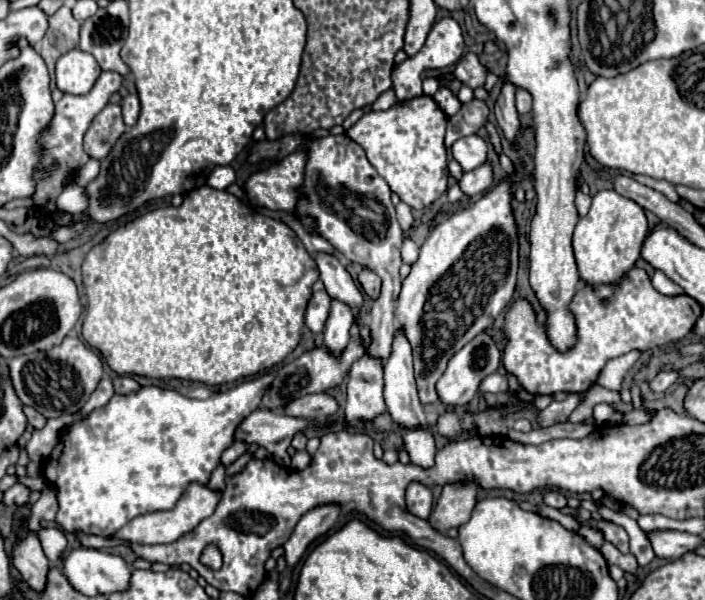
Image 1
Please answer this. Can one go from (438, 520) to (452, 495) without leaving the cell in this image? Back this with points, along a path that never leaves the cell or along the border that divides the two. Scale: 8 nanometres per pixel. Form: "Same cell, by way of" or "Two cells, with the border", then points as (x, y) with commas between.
Same cell, by way of (439, 507)

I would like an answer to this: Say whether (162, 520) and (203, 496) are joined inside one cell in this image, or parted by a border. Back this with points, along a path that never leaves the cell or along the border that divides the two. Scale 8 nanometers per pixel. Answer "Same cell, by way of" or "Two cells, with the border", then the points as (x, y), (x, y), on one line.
Same cell, by way of (167, 516)

